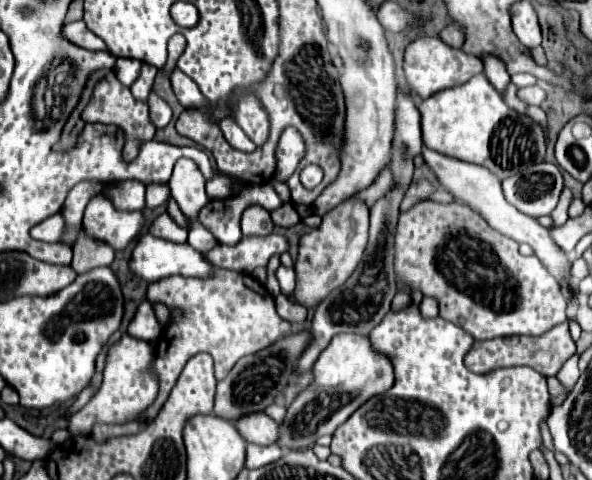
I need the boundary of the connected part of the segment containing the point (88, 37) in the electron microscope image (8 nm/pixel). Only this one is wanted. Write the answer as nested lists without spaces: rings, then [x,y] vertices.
[[[78,20],[78,22],[72,22],[72,24],[66,24],[64,26],[64,36],[82,46],[82,48],[88,48],[88,50],[106,50],[106,44],[102,38],[94,36],[94,32],[90,32],[84,24],[84,20]]]

